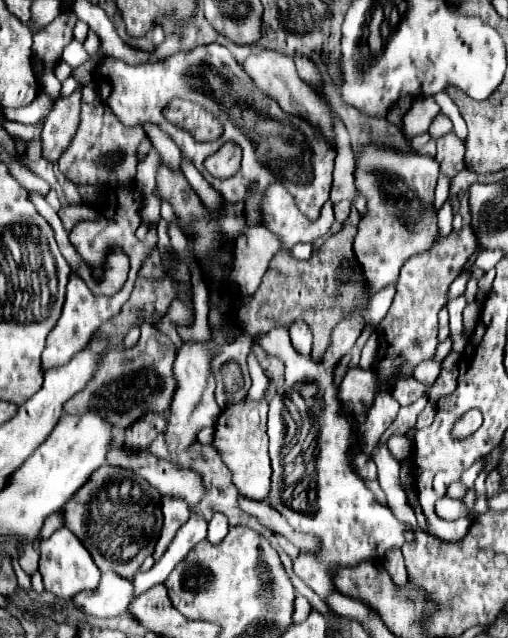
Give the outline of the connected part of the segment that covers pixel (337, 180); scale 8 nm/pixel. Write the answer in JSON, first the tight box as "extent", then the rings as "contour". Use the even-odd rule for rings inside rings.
{"extent":[330,113,356,203],"contour":[[[333,113],[334,132],[336,133],[336,167],[334,167],[334,181],[332,181],[332,191],[330,191],[330,203],[340,203],[342,199],[352,201],[356,197],[354,189],[354,153],[349,141],[349,134],[339,119]]]}

